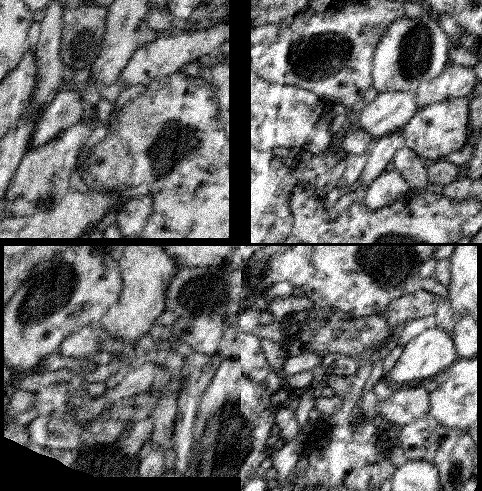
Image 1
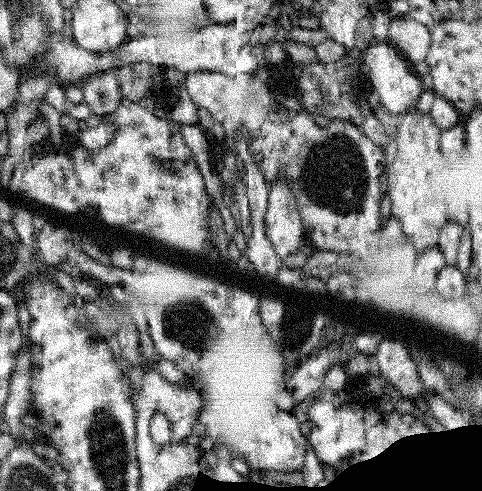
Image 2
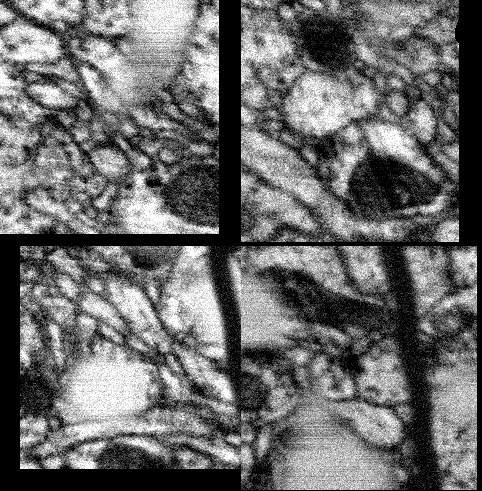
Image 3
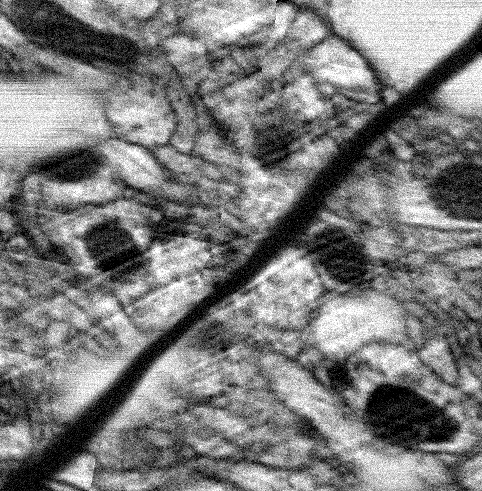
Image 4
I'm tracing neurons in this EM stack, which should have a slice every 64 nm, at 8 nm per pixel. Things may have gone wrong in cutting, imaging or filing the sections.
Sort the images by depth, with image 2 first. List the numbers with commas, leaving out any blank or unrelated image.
2, 1, 4, 3

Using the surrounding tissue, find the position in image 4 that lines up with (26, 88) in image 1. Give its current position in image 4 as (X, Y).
(207, 488)

